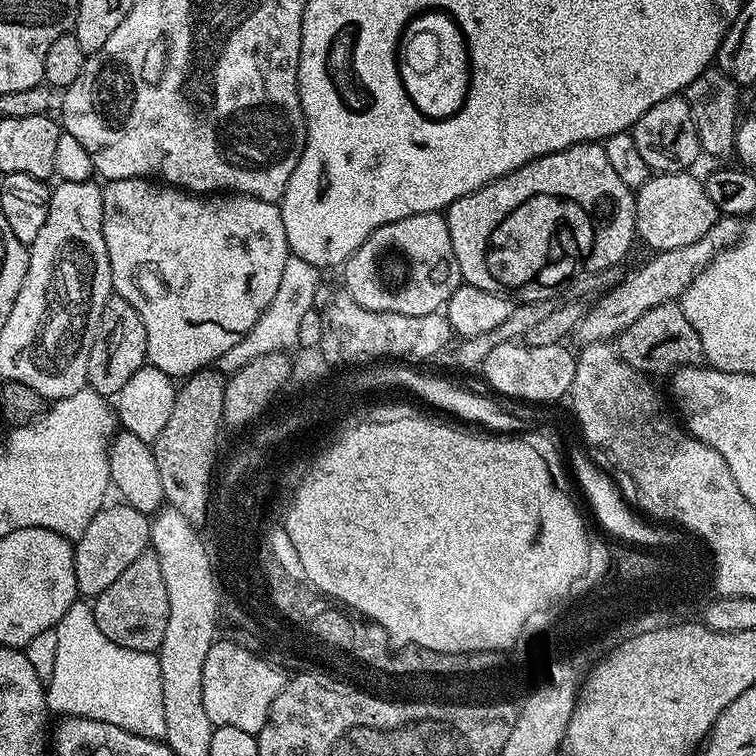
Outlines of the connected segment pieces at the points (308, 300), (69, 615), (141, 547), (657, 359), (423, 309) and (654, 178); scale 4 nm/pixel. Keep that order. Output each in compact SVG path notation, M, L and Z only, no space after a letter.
M289 255L286 267L282 269L282 278L278 282L278 290L270 306L258 318L258 322L248 331L233 348L226 350L218 361L221 373L231 374L237 372L246 362L250 362L255 356L265 356L271 352L284 352L287 344L295 341L298 334L298 322L302 322L302 314L310 310L316 303L316 295L322 287L321 269L310 266L310 262L294 255Z
M77 603L57 622L58 647L54 657L54 674L46 681L49 713L60 712L61 717L81 716L98 722L110 722L127 732L139 736L159 737L162 732L160 682L154 678L153 653L142 650L130 650L126 646L118 646L118 642L110 642L102 630L98 630L98 622L94 618L91 607L87 603Z
M123 502L109 503L101 508L94 518L90 518L90 526L80 535L74 544L74 564L76 574L76 591L81 597L95 598L115 582L118 574L134 562L144 552L149 551L151 523L145 513L134 510Z
M676 302L659 304L646 310L646 314L642 314L636 322L626 326L624 332L616 337L614 347L631 368L645 374L671 374L677 368L696 366L704 360L702 342L698 342L694 326L690 326L686 314Z
M423 212L410 218L402 218L393 224L382 226L354 250L354 254L342 265L343 287L366 310L393 312L394 314L430 314L441 311L447 305L450 294L462 281L458 262L454 258L454 246L450 246L448 221L440 212Z
M665 172L649 175L648 180L635 193L636 234L656 252L674 250L698 242L716 225L717 208L710 200L701 177L687 172Z

